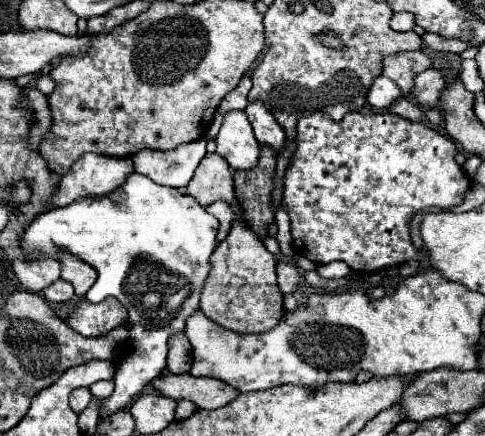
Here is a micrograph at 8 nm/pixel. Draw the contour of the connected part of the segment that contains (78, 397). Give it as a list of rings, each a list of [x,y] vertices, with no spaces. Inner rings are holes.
[[[79,387],[69,395],[69,407],[73,413],[81,413],[91,401],[91,391],[87,387]]]

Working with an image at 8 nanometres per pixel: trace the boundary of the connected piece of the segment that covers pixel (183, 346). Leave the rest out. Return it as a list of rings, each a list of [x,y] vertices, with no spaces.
[[[179,331],[169,341],[169,371],[171,373],[185,373],[191,367],[191,343],[185,337],[185,331]]]

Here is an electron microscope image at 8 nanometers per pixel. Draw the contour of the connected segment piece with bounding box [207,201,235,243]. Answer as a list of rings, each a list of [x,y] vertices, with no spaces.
[[[217,201],[217,203],[209,205],[209,207],[207,207],[207,211],[209,211],[213,217],[217,217],[217,219],[219,219],[219,233],[217,233],[217,241],[221,243],[221,241],[227,237],[227,233],[229,233],[229,227],[231,227],[231,221],[235,219],[235,213],[233,213],[233,209],[231,209],[225,201]]]

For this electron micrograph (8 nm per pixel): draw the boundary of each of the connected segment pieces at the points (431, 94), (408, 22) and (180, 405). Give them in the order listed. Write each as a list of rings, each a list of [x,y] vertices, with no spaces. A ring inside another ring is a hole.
[[[427,69],[415,77],[415,85],[411,95],[423,107],[433,107],[439,101],[439,93],[445,87],[445,71],[441,69]]]
[[[393,13],[391,17],[391,29],[393,31],[411,31],[413,29],[413,17],[411,13]]]
[[[188,400],[177,401],[177,409],[175,409],[175,419],[187,419],[195,413],[195,405]]]

